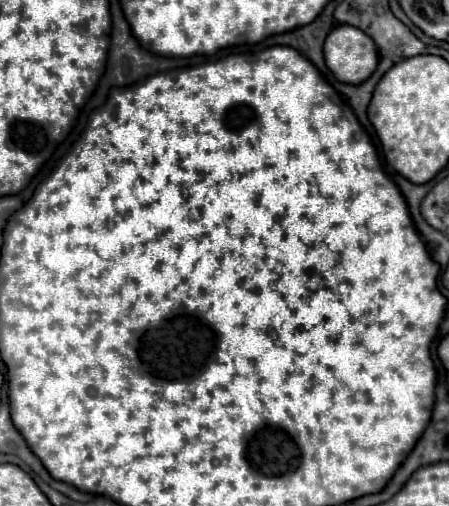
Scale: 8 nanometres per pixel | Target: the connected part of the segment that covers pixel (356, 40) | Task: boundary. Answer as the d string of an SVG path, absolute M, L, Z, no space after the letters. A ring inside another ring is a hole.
M340 24L324 44L326 66L340 82L360 84L372 76L378 66L378 48L360 28Z

